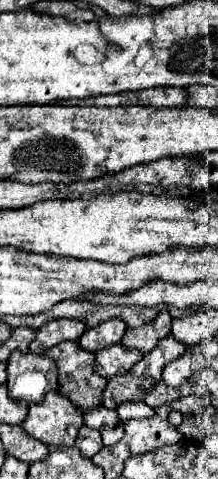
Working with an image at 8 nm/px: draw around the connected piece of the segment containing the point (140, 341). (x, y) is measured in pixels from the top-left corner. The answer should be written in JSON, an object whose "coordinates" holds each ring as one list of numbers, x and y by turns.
{"coordinates":[[162,309,158,317,152,319,150,323,144,323,142,327,136,327,136,329,126,329,122,337,122,345,126,345,128,349,138,349,142,353,148,353,156,347,156,343,162,337,170,335,170,323,172,323,170,313]]}

